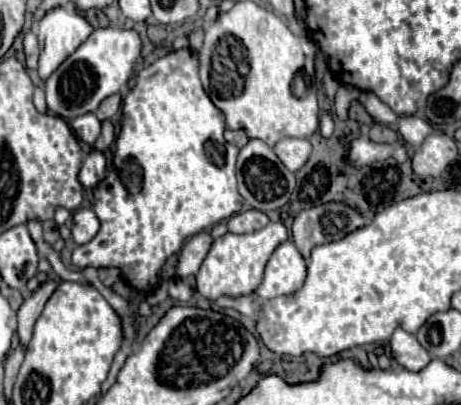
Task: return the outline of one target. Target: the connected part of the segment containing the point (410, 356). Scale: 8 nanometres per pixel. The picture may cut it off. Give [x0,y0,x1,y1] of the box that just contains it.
[390,328,432,372]

